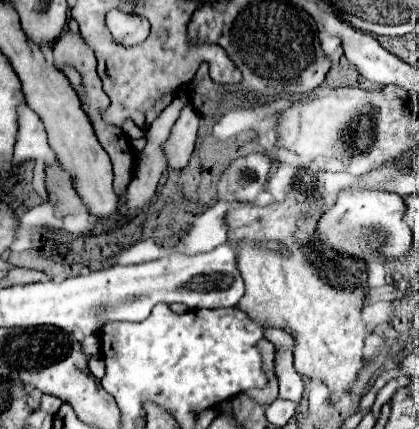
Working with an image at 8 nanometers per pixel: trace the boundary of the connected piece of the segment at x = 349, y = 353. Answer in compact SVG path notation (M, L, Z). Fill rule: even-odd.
M294 188L282 204L272 206L256 206L244 204L226 214L226 222L232 228L228 240L280 240L290 250L290 256L280 256L274 252L264 252L262 248L240 246L238 268L246 282L246 294L238 302L238 306L268 328L280 328L294 340L294 368L298 374L308 378L318 378L330 386L330 400L338 402L356 380L360 368L364 366L362 346L364 338L370 334L360 318L360 310L364 304L364 296L368 290L366 284L366 262L348 258L344 254L334 252L332 248L320 246L314 242L316 236L316 220L322 214L322 204L316 200L314 192L304 192L302 188Z

